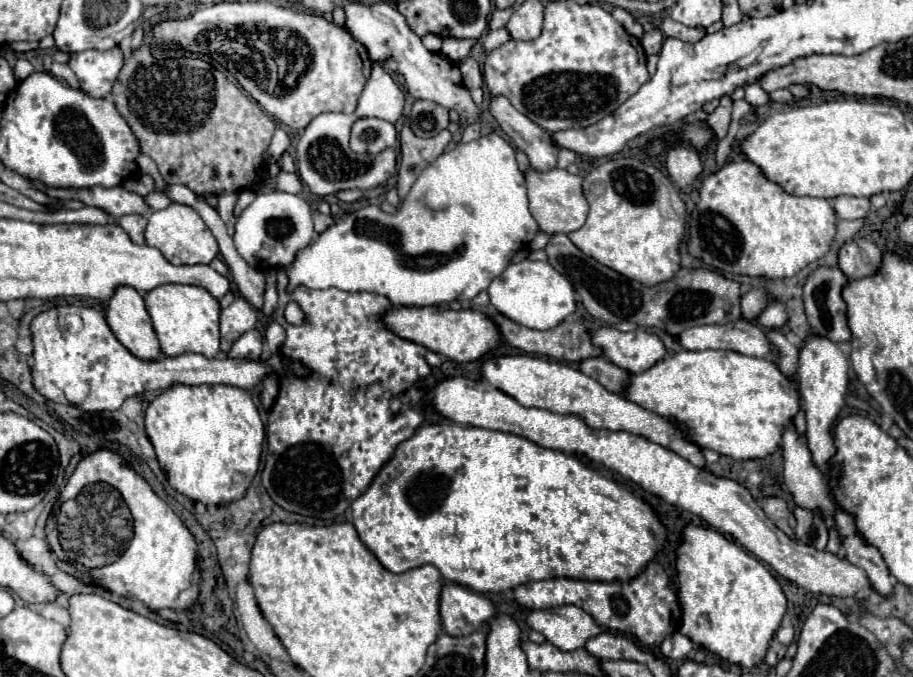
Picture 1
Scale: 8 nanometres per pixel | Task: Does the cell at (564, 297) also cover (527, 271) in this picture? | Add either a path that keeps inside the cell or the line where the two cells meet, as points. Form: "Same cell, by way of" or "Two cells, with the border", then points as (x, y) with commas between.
Same cell, by way of (559, 295)

